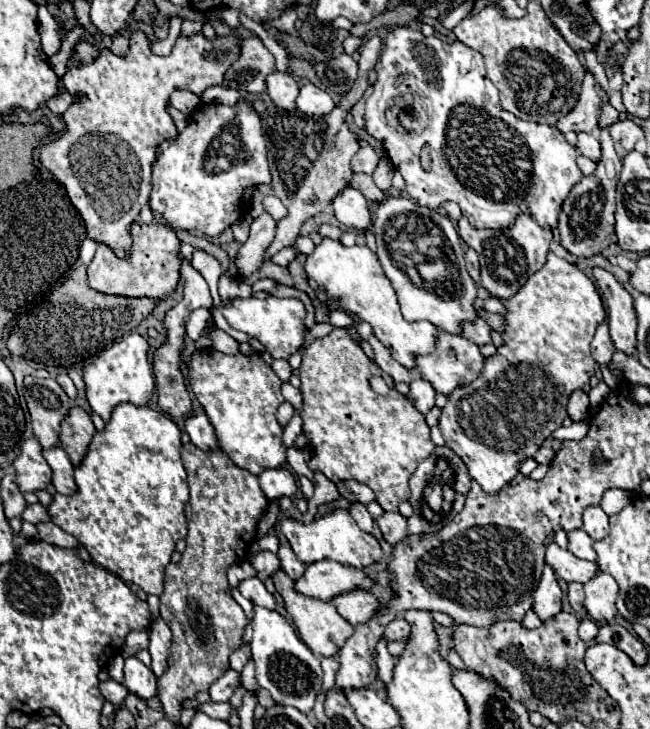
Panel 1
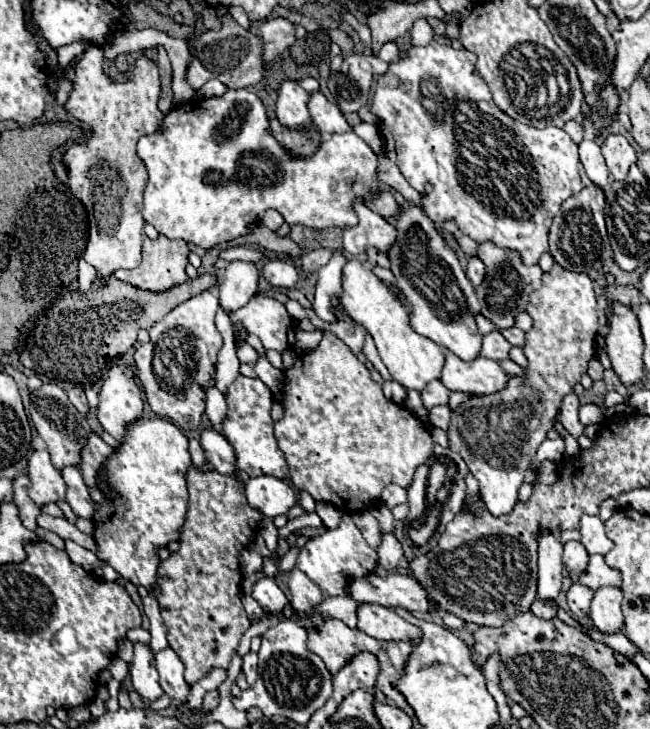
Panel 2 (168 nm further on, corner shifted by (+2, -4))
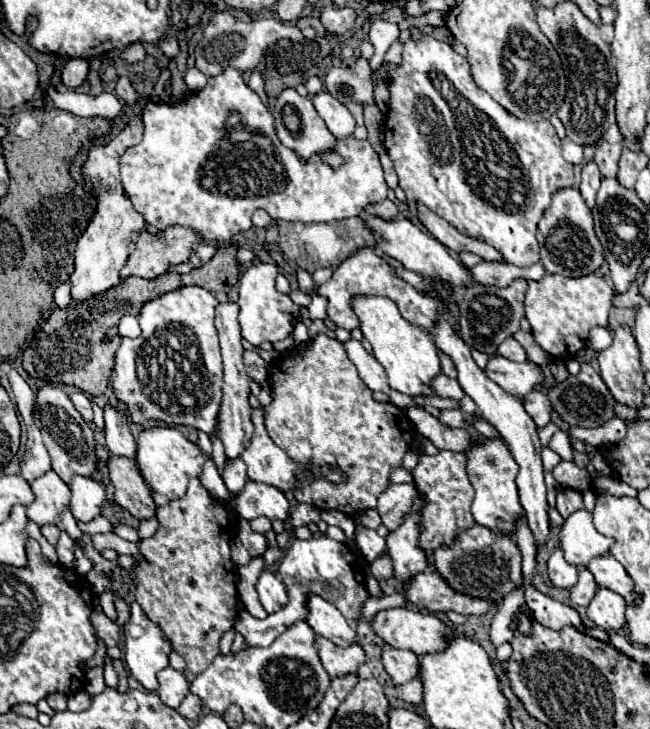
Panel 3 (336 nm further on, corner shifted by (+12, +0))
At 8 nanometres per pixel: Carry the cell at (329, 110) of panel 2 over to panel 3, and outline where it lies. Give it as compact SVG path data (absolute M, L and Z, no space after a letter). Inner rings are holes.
M320 91L316 95L312 95L312 103L318 111L318 115L324 119L328 131L334 135L334 137L348 137L352 135L354 127L356 127L356 121L354 117L350 115L350 111L338 101L334 99L328 91Z

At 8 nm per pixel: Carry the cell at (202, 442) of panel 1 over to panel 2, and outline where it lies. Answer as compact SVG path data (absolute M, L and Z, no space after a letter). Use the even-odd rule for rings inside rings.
M206 429L202 431L200 435L200 443L210 459L210 463L214 465L214 469L222 475L236 475L236 453L234 453L234 447L222 437L218 435L216 431L212 429Z

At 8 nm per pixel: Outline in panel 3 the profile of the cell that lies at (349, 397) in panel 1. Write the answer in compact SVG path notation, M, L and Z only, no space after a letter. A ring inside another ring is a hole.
M320 333L304 347L290 351L276 367L270 371L272 379L272 403L264 407L266 411L266 431L270 439L298 465L310 467L338 467L346 475L342 483L332 483L322 477L312 479L308 485L294 489L294 497L300 503L310 503L318 509L336 509L354 517L368 509L376 509L378 495L390 485L390 471L402 465L404 453L410 449L416 429L406 413L394 403L380 403L372 397L372 391L360 383L356 367L348 359L342 343Z

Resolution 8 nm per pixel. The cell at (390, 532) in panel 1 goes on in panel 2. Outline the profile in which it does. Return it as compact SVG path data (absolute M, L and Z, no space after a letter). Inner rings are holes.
M386 533L382 537L382 545L378 547L378 563L386 571L394 571L402 563L402 547L398 547L398 539L394 539L392 533Z

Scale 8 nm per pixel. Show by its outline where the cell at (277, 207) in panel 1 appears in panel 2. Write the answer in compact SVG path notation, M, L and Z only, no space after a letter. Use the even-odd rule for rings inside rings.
M270 209L270 211L266 211L266 215L262 217L262 223L264 223L268 229L272 229L272 231L278 231L278 227L284 223L284 219L282 219L282 215L280 215L278 211Z

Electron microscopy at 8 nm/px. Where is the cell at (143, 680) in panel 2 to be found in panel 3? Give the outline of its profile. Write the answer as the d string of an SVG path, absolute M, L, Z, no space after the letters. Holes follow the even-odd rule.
M134 601L130 604L131 616L130 621L124 625L124 663L126 669L130 671L130 675L142 683L142 687L146 691L158 691L158 681L156 681L156 673L164 667L168 667L168 655L172 651L170 641L164 637L164 633L160 631L158 625L154 625L146 613L142 611L142 607Z

